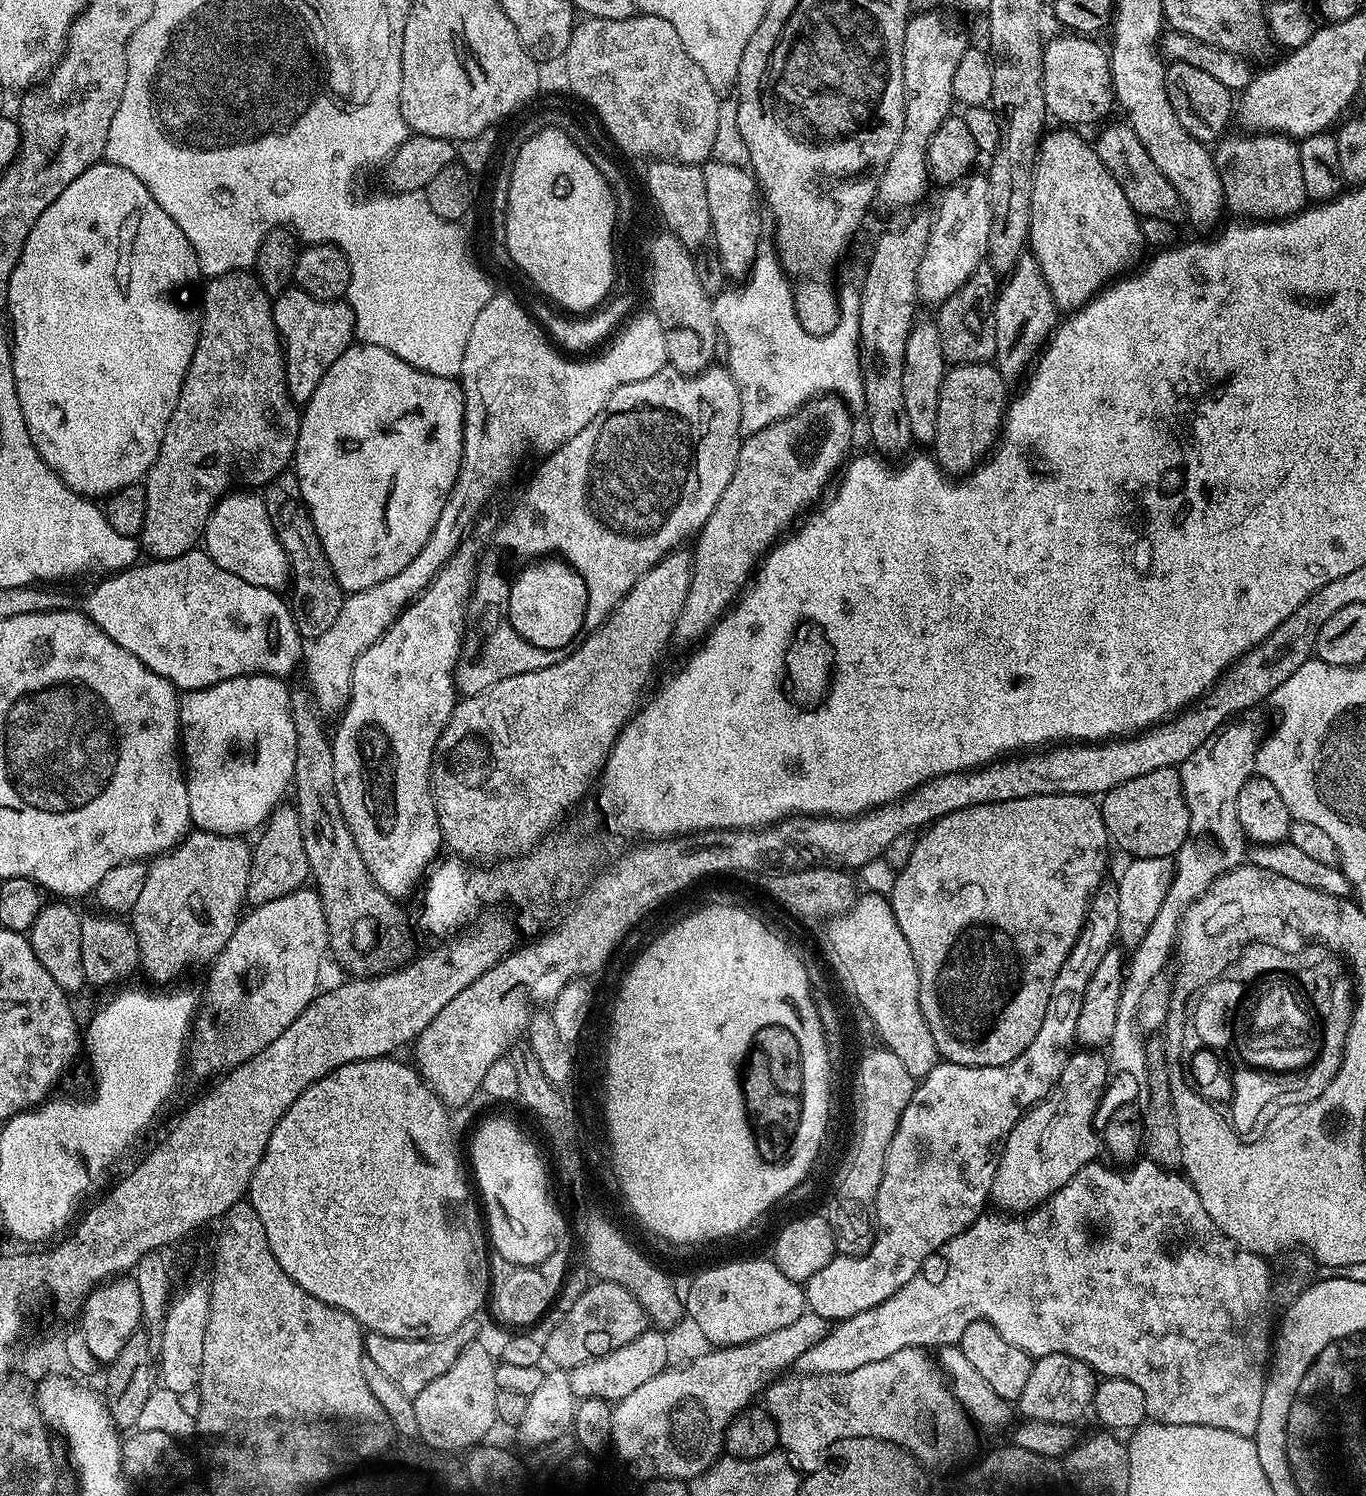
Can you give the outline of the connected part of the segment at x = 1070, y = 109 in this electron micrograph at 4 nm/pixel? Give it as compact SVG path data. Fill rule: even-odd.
M1064 34L1044 44L1042 90L1048 115L1064 126L1099 125L1104 115L1114 108L1112 95L1112 61L1107 47L1088 34Z

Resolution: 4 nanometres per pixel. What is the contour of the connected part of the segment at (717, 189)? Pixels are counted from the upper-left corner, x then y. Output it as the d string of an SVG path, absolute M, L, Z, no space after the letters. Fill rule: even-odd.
M712 158L703 165L704 177L706 178L706 198L710 202L710 218L712 219L712 240L716 248L715 253L720 257L724 267L725 277L733 281L740 282L747 277L756 261L757 252L761 251L760 235L764 232L764 216L760 213L762 208L762 192L758 187L758 181L747 167L739 168L736 164L731 164L728 160L716 160Z

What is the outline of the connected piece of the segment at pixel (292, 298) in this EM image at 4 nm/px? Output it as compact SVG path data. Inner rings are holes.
M290 286L272 302L276 329L284 346L284 369L288 375L288 393L297 406L303 406L318 390L322 374L338 362L346 349L351 348L356 334L356 319L352 307L340 300L319 300L301 288Z

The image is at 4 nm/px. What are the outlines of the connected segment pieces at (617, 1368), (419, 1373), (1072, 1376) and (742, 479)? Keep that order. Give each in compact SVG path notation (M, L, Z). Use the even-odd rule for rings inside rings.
M649 1330L638 1334L634 1342L626 1342L626 1346L610 1350L610 1354L590 1358L590 1362L582 1362L582 1366L571 1368L568 1372L570 1388L580 1400L602 1399L615 1402L626 1398L626 1394L634 1394L634 1390L650 1382L650 1378L658 1378L658 1374L662 1374L669 1364L665 1333L660 1330Z
M476 1316L466 1318L458 1330L446 1334L442 1338L390 1338L386 1334L368 1332L364 1338L364 1355L370 1362L375 1362L388 1375L390 1382L402 1390L402 1394L415 1397L434 1382L434 1378L446 1374L450 1366L458 1359L458 1354L466 1350L466 1346L477 1343L480 1332L479 1319Z
M1066 1354L1039 1357L1033 1363L1030 1378L1026 1381L1026 1387L1020 1395L1019 1415L1030 1420L1075 1425L1076 1419L1084 1411L1087 1413L1091 1409L1097 1383L1097 1373L1078 1358L1070 1358Z
M829 394L805 404L785 420L766 426L766 430L758 430L758 434L747 437L741 443L730 486L726 486L722 498L718 498L714 514L706 518L694 542L696 548L694 547L692 561L692 581L686 594L686 606L682 606L682 614L676 623L677 641L696 642L707 636L716 621L736 603L764 553L825 495L826 489L837 479L842 465L850 456L848 447L852 444L851 415L853 413L848 405L839 396Z

